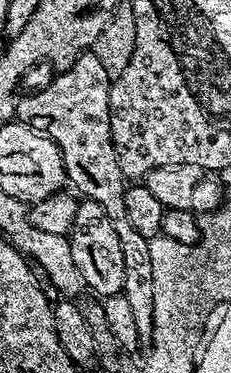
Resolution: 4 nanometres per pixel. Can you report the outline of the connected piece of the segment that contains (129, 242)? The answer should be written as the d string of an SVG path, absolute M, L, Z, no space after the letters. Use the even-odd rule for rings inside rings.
M92 51L81 55L61 70L63 73L51 76L46 86L27 92L16 101L16 117L27 129L52 139L62 152L67 182L82 192L88 201L100 203L120 239L120 252L124 254L124 287L121 293L132 307L136 318L136 335L139 346L149 346L154 337L154 280L152 279L152 251L147 237L140 235L126 214L127 182L120 171L118 156L110 130L110 86L112 79L100 59Z

